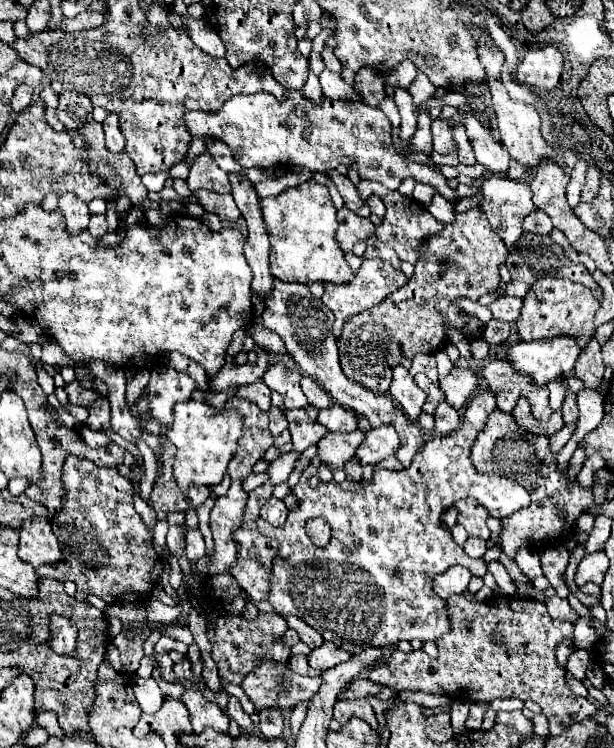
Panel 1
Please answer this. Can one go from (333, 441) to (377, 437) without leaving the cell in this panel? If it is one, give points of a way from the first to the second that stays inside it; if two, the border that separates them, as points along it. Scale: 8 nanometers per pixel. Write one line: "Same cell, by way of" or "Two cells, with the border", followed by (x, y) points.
Two cells, with the border (353, 459), (353, 455), (356, 453), (357, 447), (360, 446), (361, 439), (363, 439), (363, 437), (366, 435), (366, 431)

